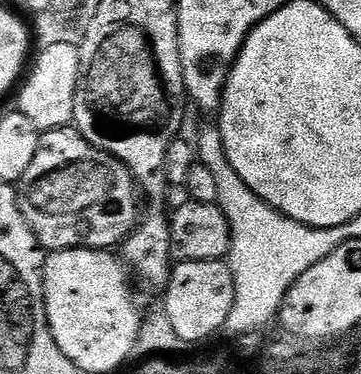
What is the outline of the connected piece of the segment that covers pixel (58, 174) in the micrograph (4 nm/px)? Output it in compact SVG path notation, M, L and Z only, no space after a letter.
M73 126L41 132L36 157L32 165L28 165L28 173L24 173L20 184L22 212L47 252L67 251L73 247L87 247L93 251L117 248L139 222L138 199L140 203L136 180L130 170L120 160L93 147Z

